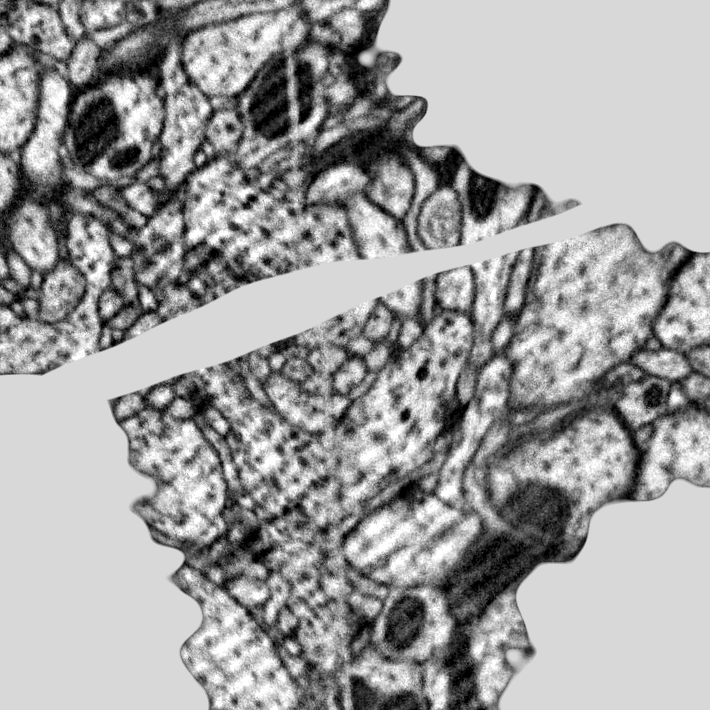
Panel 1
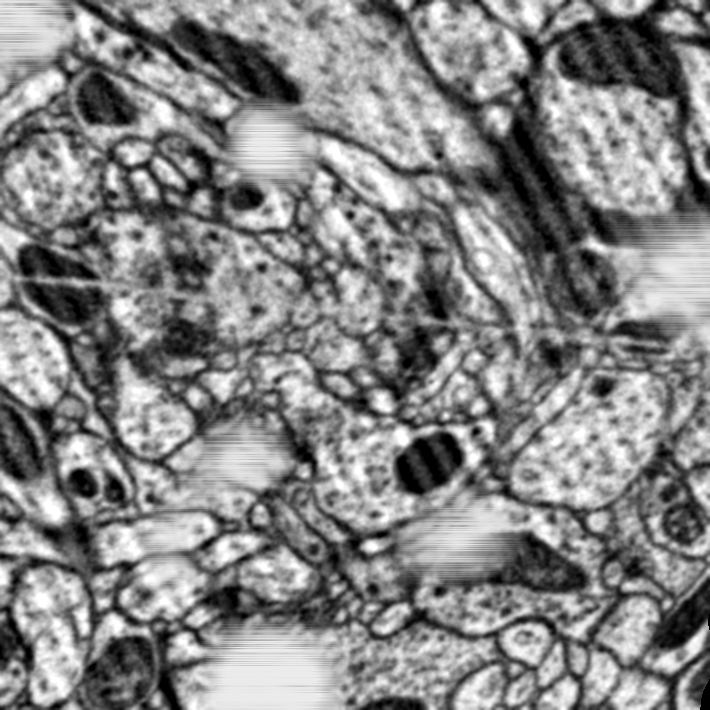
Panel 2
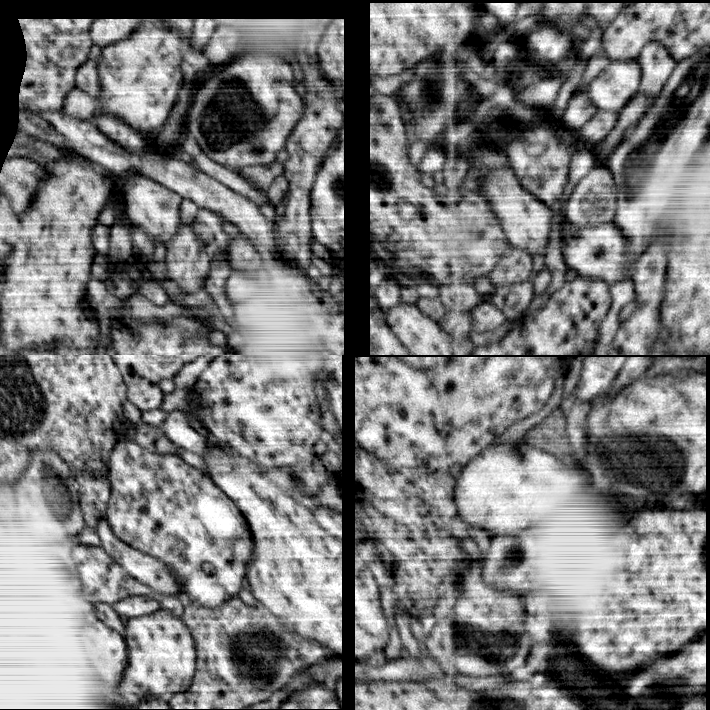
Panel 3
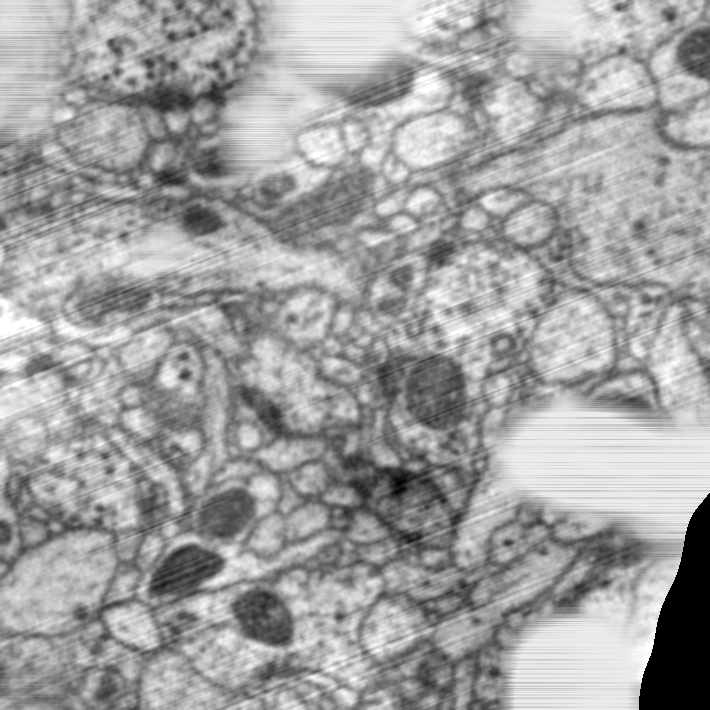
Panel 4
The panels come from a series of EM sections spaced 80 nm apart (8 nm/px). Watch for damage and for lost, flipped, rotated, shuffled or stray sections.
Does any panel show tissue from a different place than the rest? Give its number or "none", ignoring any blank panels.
4

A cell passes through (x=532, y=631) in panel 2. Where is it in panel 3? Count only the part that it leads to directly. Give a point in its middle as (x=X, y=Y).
(x=152, y=571)

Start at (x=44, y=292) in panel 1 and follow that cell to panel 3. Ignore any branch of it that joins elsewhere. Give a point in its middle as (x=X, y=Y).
(x=187, y=262)

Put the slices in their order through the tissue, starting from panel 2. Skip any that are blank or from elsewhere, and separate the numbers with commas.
2, 1, 3

